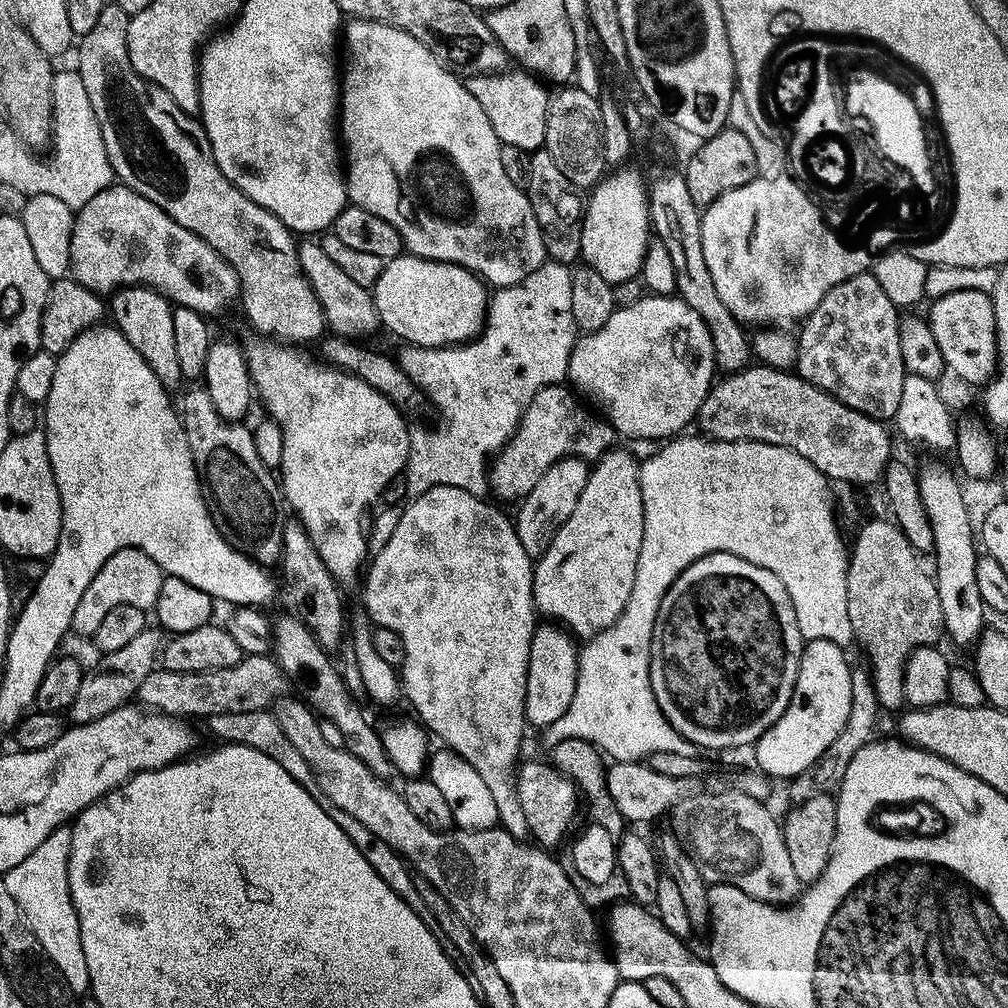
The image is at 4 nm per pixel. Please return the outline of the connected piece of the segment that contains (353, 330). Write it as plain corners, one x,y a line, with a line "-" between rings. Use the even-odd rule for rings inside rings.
301,241
297,247
300,270
313,288
324,310
327,327
333,335
356,338
379,325
371,291
348,276
336,262
333,262
322,248
321,243

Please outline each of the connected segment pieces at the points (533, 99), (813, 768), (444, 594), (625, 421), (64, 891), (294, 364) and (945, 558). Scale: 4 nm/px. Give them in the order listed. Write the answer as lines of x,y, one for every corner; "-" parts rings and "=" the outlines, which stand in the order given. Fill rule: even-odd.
481,74
468,76
466,83
470,94
474,94
474,98
488,115
488,121
501,145
518,146
524,152
535,153
535,148
539,149
543,145
546,134
544,123
547,118
549,89
544,89
543,83
519,84
516,80
500,81
500,78
496,74
-
532,108
536,108
536,112
532,112
=
864,666
853,667
850,714
846,714
846,726
838,730
838,738
834,738
834,742
830,742
830,746
822,750
822,754
813,764
806,770
802,770
802,774
791,777
793,801
809,800
814,795
828,794
839,789
846,769
850,767
850,762
854,759
854,754
858,754
858,750
862,750
862,746
866,746
873,739
872,731
876,728
876,715
881,715
881,712
880,703
874,694
871,671
=
434,486
422,495
411,501
408,509
400,512
398,526
394,526
394,534
380,552
371,557
366,568
364,580
364,601
362,607
368,614
373,625
389,628
402,640
405,647
405,660
399,669
399,679
402,681
402,692
412,703
412,708
417,712
420,724
433,737
441,736
449,749
456,752
462,759
470,764
482,776
482,780
489,787
497,807
499,827
509,832
515,840
527,841
532,835
530,826
526,826
526,814
522,810
522,802
518,798
516,789
516,774
520,756
520,743
524,740
524,695
526,694
526,674
528,673
528,659
530,658
530,642
532,635
538,627
538,613
536,603
532,597
532,570
533,557
522,550
522,542
518,542
515,523
508,520
492,504
487,504
487,499
470,494
466,490
458,490
454,486
=
648,294
646,296
646,298
642,298
624,308
622,306
617,307
600,329
589,331
577,339
569,356
567,379
571,382
573,380
590,399
597,400
600,403
601,410
605,412
601,413
603,413
608,423
612,425
619,435
621,432
622,435
629,436
632,440
660,440
659,442
664,442
677,434
683,433
687,429
684,427
691,420
693,423
697,419
702,402
706,398
708,391
711,390
714,377
718,372
715,360
717,345
714,339
711,338
711,334
700,314
690,308
679,296
655,294
=
67,827
55,828
30,858
18,862
14,870
6,873
6,879
14,902
18,902
18,910
22,910
26,918
26,926
34,930
34,938
42,942
42,950
46,950
50,962
67,982
68,989
73,994
84,994
90,988
90,969
86,967
78,914
68,889
68,851
71,841
=
268,338
254,340
246,348
248,370
258,400
268,407
269,414
280,427
278,480
282,485
283,499
291,511
293,508
297,512
293,513
310,534
318,554
322,554
326,570
330,570
332,577
341,585
347,586
356,575
361,575
370,552
368,507
399,472
401,475
405,471
410,428
404,425
404,416
400,413
403,411
391,400
381,399
380,405
372,408
373,391
365,380
331,367
319,359
311,360
299,352
299,347
273,342
=
930,464
919,471
919,489
922,502
933,527
934,579
942,602
944,629
954,643
960,646
975,645
983,633
986,607
976,584
976,568
979,560
978,544
974,542
972,517
968,514
960,494
959,479
946,468

